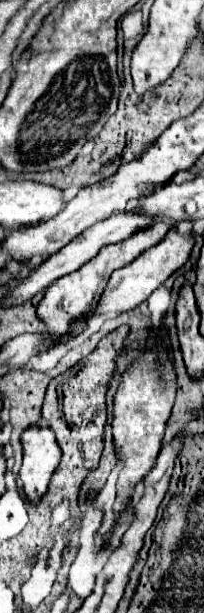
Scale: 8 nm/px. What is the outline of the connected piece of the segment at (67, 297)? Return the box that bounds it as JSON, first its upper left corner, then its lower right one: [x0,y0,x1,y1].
[38,223,172,339]

